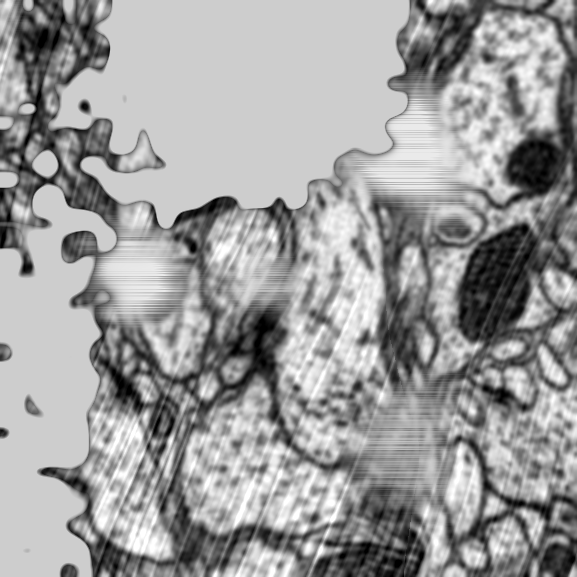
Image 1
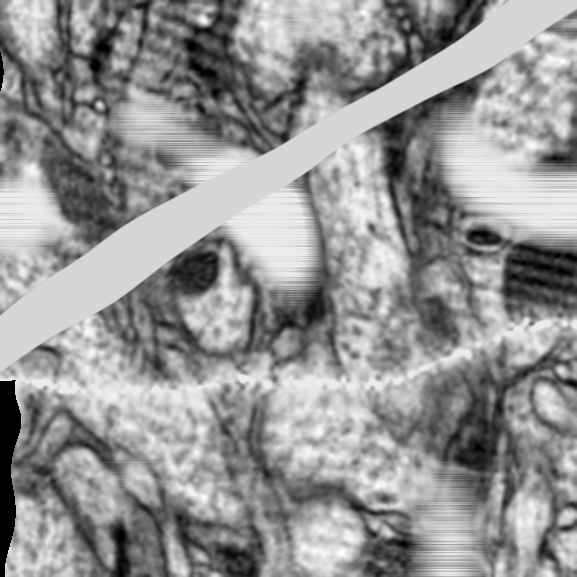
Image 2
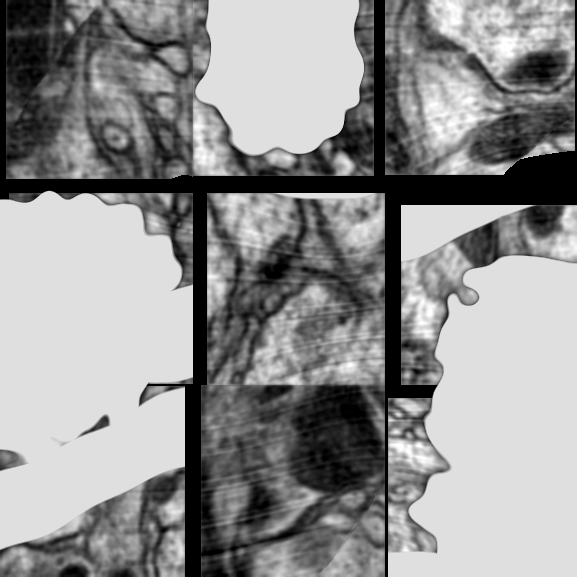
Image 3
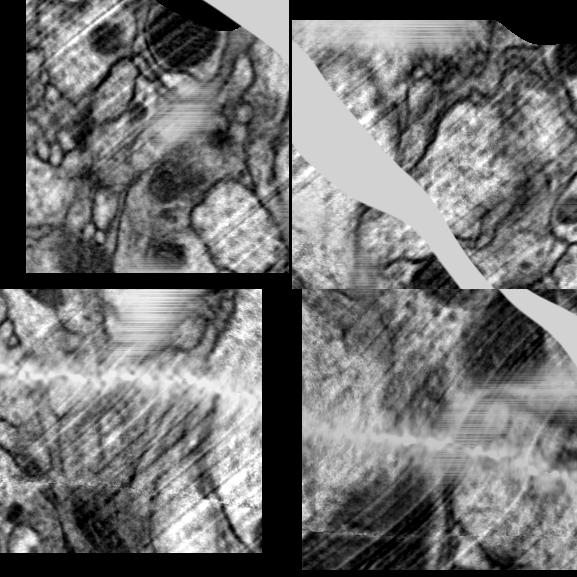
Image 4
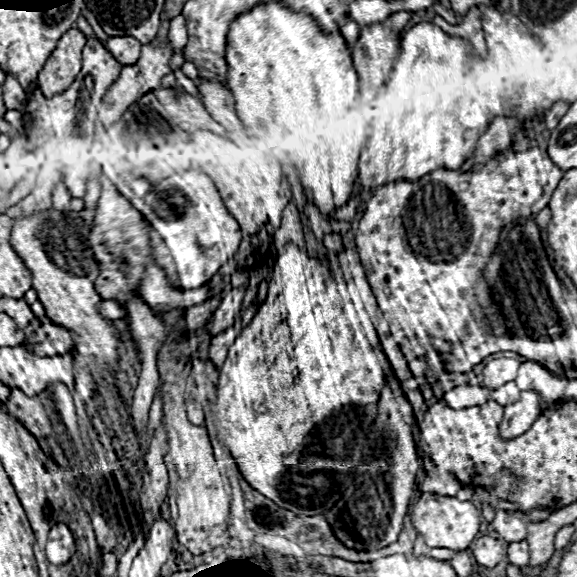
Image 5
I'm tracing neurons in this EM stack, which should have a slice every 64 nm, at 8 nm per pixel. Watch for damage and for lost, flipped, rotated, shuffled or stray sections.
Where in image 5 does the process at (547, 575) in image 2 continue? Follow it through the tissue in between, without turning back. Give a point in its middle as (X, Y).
(489, 552)

